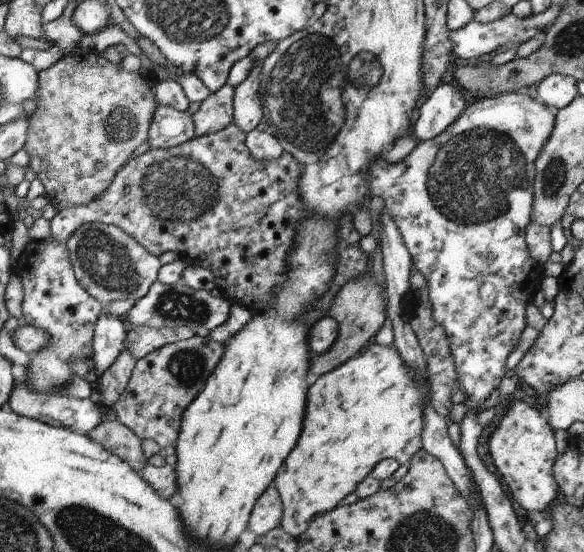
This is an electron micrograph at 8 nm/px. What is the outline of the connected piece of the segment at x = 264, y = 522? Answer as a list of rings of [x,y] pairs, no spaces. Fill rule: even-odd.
[[[271,484],[263,492],[255,503],[253,515],[250,518],[250,527],[248,528],[255,534],[267,534],[281,524],[281,512],[284,512],[284,506],[281,506],[279,491]]]

